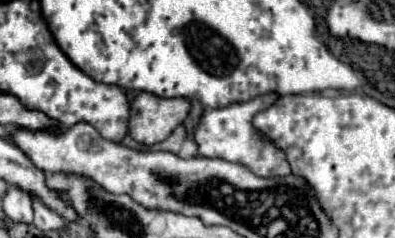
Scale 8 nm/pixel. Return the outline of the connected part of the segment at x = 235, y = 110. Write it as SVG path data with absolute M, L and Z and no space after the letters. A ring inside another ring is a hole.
M262 95L262 97L254 97L246 103L234 103L230 107L204 111L202 121L194 133L194 139L198 143L198 155L200 157L220 157L226 161L242 163L242 165L250 167L250 171L254 171L258 177L284 177L284 175L288 175L290 165L286 163L286 157L282 155L282 151L278 151L272 143L266 143L258 135L258 131L252 127L252 117L258 111L270 107L276 99L278 99L278 95Z

